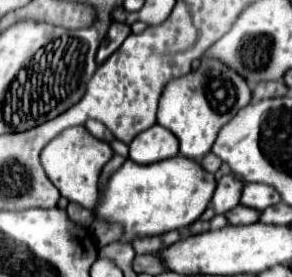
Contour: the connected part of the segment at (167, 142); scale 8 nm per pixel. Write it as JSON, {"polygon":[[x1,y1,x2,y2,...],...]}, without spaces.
{"polygon":[[152,125,130,143,130,159,140,165,164,161,174,155,178,155,178,141,162,125]]}

